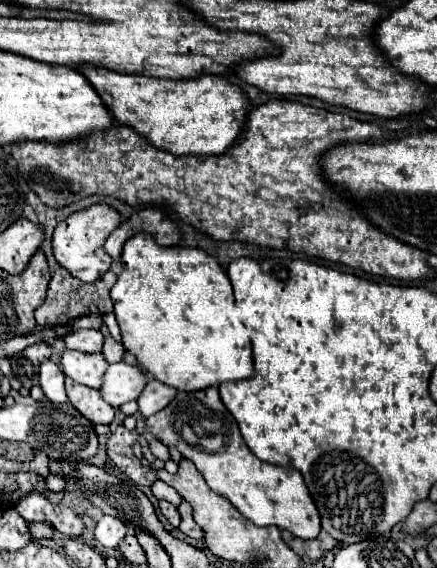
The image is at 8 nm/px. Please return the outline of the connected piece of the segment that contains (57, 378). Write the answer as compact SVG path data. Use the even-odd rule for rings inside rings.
M44 361L40 365L40 387L52 403L66 403L68 401L66 391L64 391L64 373L52 361Z

